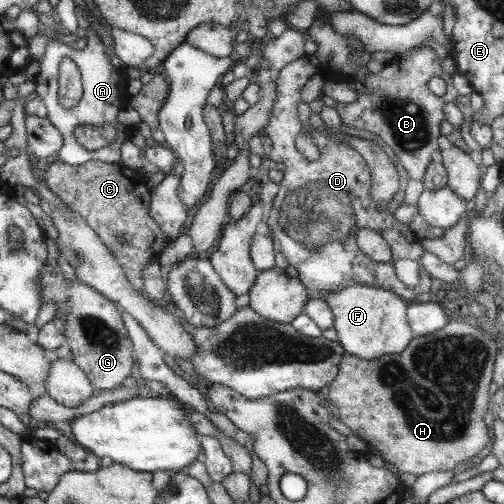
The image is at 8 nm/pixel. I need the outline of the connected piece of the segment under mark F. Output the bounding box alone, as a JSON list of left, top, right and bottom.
[312,283,415,360]

